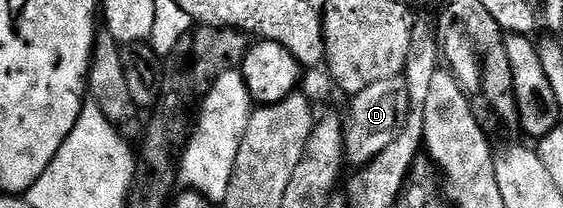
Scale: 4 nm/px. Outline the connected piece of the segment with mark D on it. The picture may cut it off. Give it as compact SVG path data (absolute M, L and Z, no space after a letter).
M402 76L393 79L381 79L381 83L373 83L365 87L365 91L354 94L350 98L351 106L345 112L344 158L348 166L362 167L374 157L381 155L401 133L409 115L410 95Z

